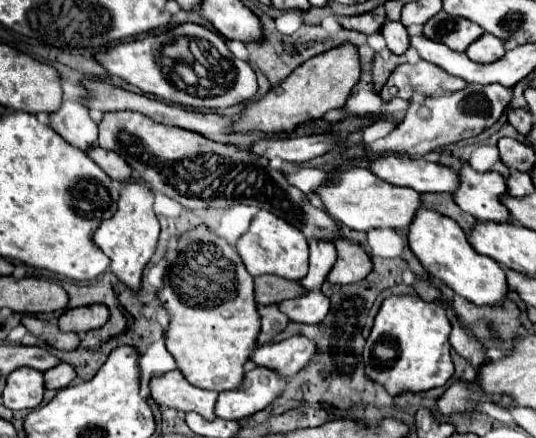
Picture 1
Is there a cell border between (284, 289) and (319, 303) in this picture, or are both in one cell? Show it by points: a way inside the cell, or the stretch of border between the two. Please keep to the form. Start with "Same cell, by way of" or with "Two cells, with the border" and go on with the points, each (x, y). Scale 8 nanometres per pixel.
Two cells, with the border (279, 303), (285, 300), (292, 300), (293, 298), (298, 298), (299, 296), (304, 296), (306, 293)

